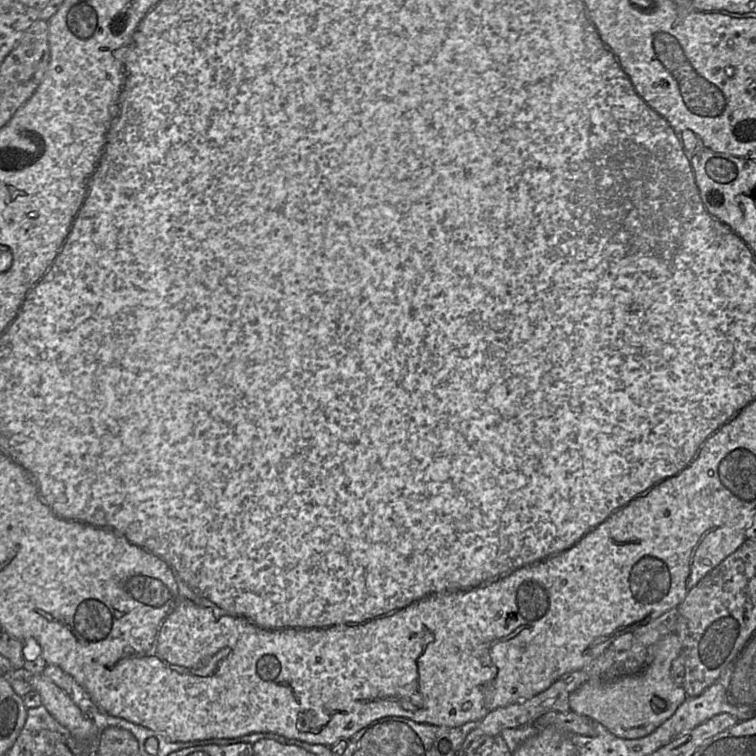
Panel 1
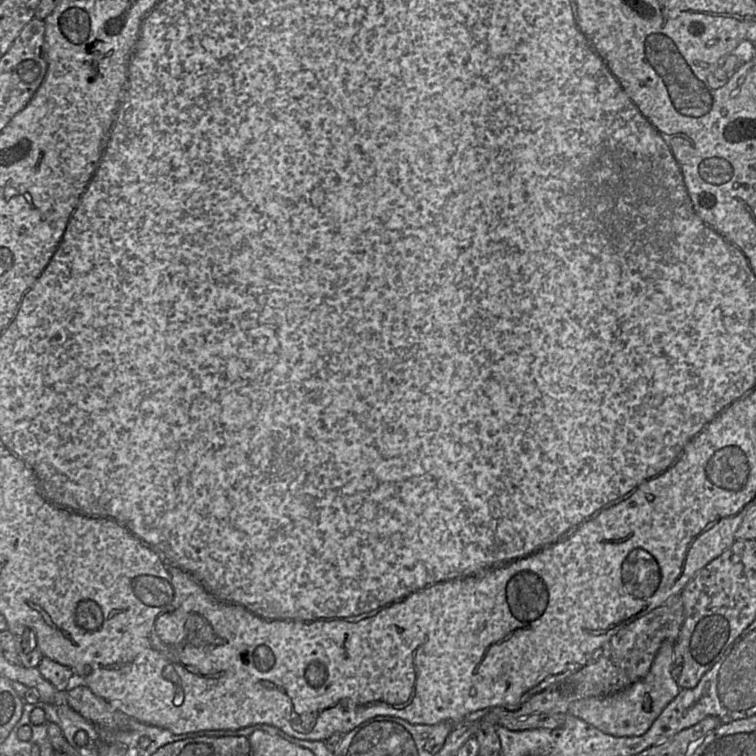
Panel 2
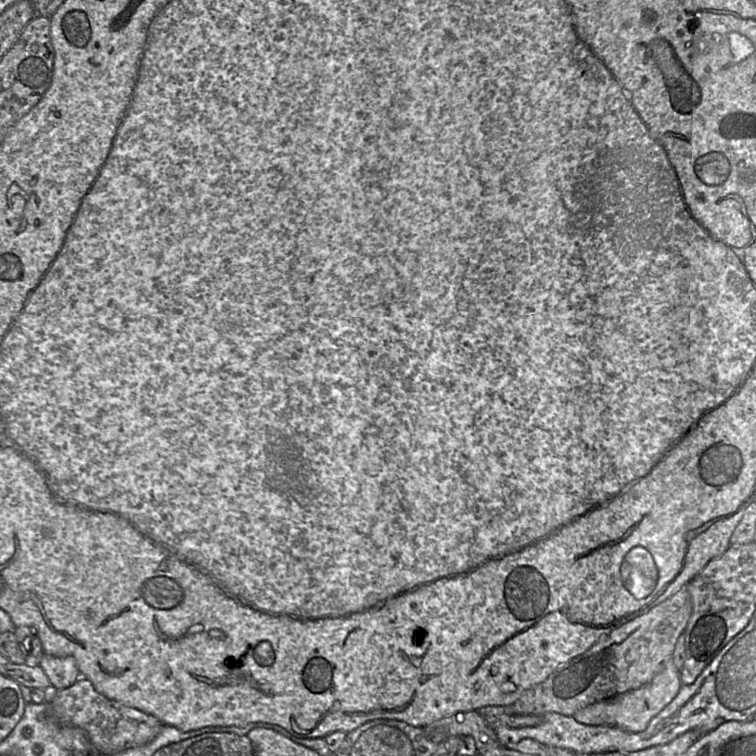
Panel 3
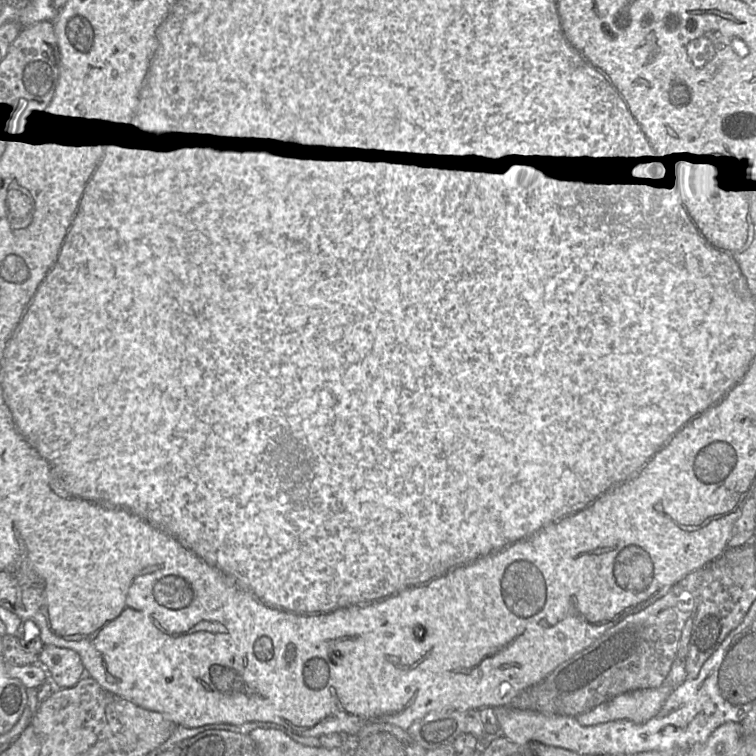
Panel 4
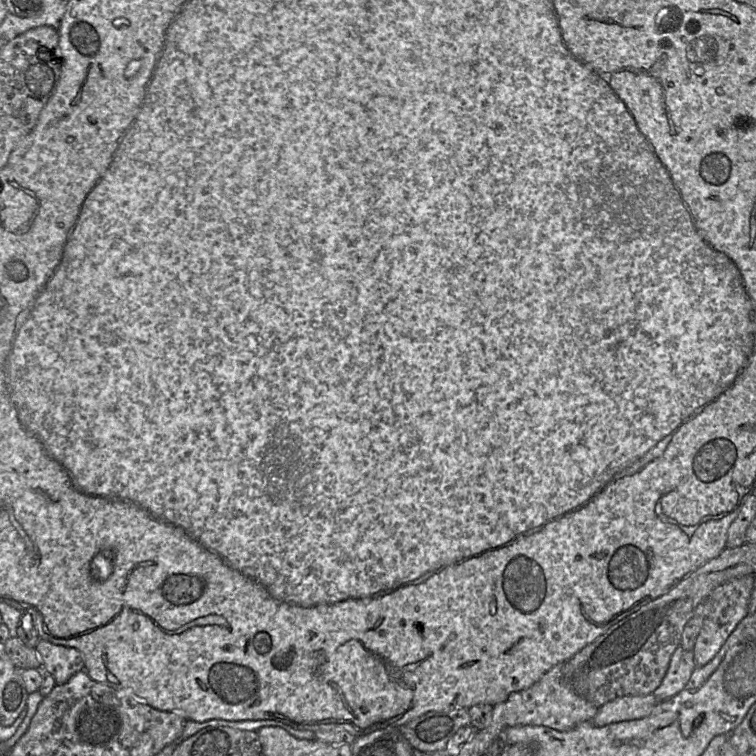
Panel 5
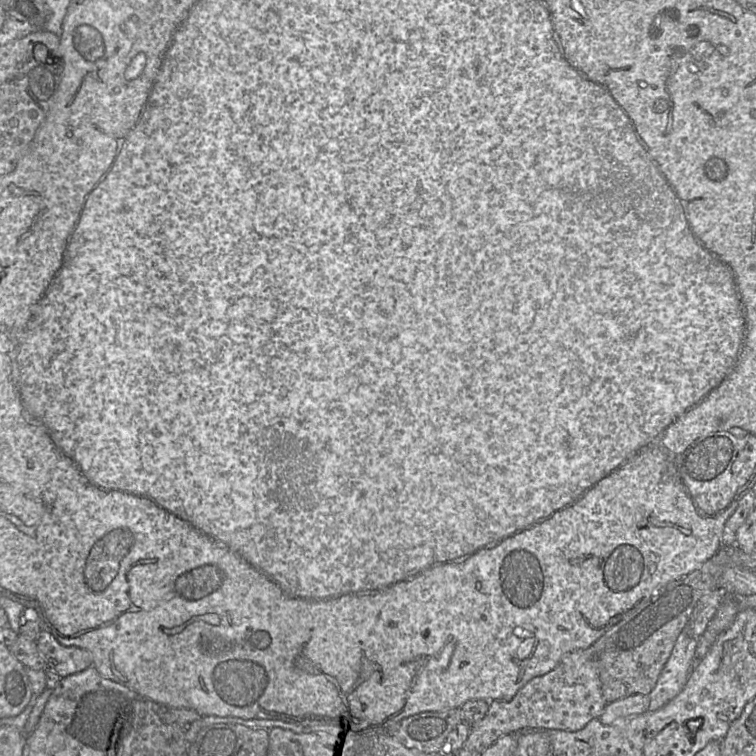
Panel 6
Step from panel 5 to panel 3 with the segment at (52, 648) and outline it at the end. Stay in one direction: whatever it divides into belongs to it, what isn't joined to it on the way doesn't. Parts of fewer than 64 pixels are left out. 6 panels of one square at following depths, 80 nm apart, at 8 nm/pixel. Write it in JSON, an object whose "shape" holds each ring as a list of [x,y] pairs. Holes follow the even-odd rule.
{"shape":[[[44,653],[39,665],[47,675],[51,689],[54,691],[72,686],[80,677],[76,660],[72,656],[57,657]]]}

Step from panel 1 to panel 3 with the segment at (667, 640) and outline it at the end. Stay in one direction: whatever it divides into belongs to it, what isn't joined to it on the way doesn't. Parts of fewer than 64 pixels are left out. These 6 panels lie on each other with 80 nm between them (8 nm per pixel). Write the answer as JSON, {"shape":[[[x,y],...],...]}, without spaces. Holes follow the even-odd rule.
{"shape":[[[669,658],[662,670],[648,684],[613,698],[590,704],[576,711],[573,717],[577,722],[585,725],[613,726],[638,733],[645,730],[651,719],[675,698],[681,685],[677,667],[673,659]]]}

